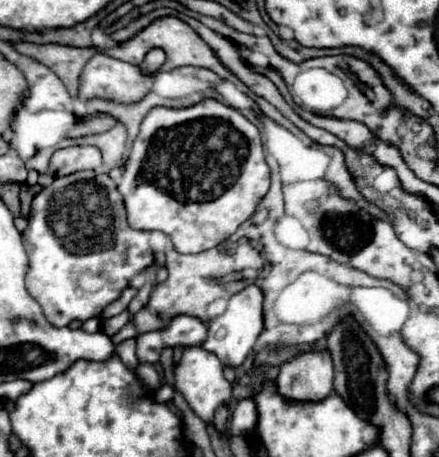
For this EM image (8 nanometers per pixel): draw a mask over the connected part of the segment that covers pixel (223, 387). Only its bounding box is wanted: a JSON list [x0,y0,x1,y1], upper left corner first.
[175,346,233,424]

